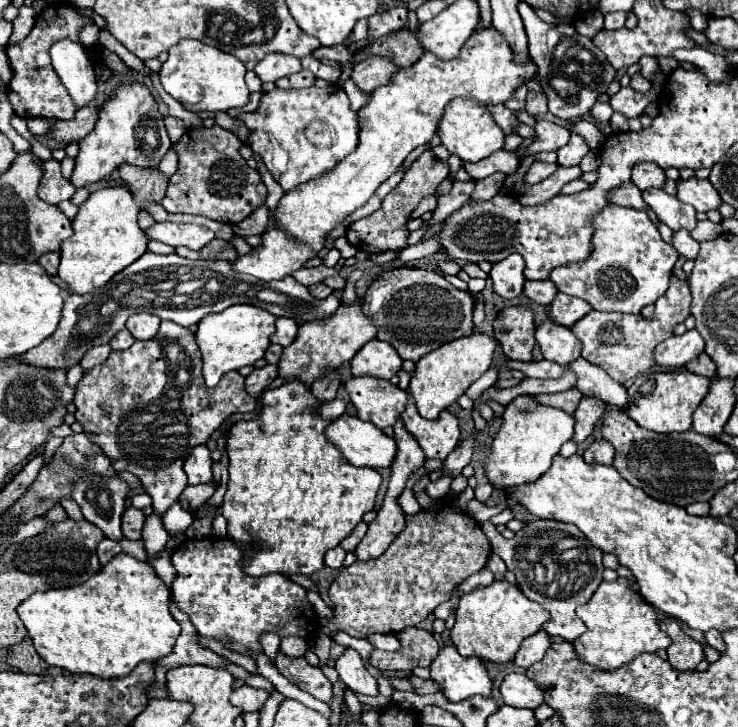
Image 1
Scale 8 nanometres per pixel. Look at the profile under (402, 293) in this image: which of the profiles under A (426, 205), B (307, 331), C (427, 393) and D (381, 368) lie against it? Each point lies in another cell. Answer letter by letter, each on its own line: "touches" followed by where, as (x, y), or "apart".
A: apart
B: touches (369, 316)
C: touches (445, 343)
D: touches (392, 345)

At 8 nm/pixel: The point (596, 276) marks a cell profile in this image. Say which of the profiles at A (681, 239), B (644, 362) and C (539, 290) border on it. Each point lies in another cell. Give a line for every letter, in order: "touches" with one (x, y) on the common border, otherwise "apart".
A: touches (675, 248)
B: touches (616, 311)
C: touches (554, 284)

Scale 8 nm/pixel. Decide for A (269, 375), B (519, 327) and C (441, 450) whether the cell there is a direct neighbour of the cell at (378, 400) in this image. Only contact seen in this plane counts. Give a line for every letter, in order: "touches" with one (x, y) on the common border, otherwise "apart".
A: apart
B: apart
C: touches (405, 406)

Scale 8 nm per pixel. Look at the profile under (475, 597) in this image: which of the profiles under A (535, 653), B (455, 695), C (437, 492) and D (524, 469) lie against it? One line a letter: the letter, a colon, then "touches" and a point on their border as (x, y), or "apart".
A: touches (522, 642)
B: touches (468, 656)
C: apart
D: apart

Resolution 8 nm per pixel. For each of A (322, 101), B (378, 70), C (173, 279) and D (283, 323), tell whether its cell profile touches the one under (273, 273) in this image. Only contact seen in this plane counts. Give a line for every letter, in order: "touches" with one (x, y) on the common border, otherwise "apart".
A: touches (338, 162)
B: touches (387, 84)
C: touches (255, 277)
D: apart

